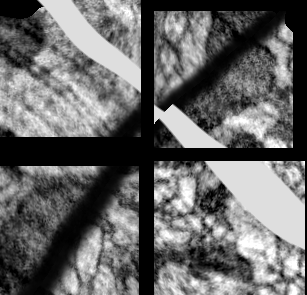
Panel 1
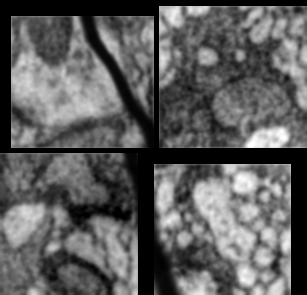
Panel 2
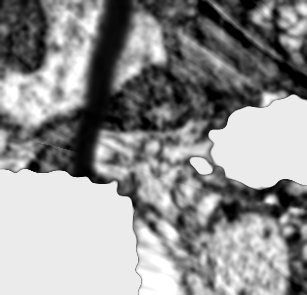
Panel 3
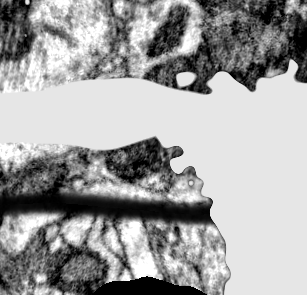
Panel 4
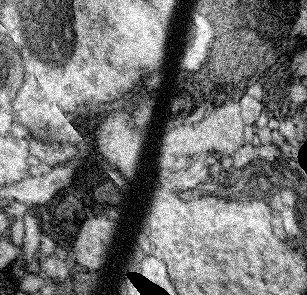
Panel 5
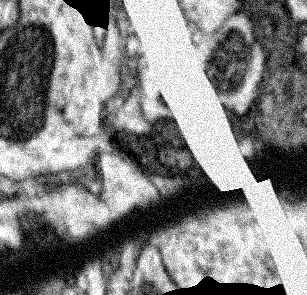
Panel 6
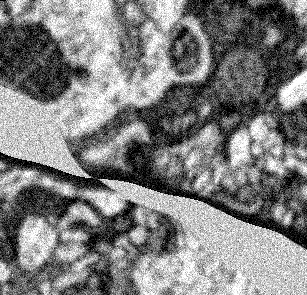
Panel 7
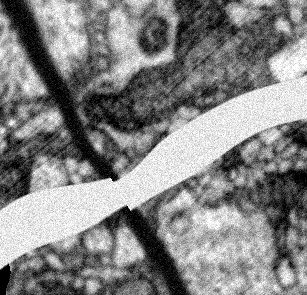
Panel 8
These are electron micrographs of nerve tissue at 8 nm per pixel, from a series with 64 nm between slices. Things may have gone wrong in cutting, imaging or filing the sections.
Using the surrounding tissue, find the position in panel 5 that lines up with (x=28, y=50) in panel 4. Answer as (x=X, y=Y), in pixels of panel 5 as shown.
(x=68, y=55)

